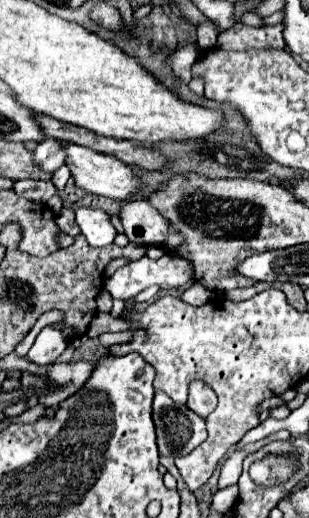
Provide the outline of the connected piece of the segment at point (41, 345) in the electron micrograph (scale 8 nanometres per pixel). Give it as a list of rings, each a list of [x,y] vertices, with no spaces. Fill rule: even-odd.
[[[45,326],[39,332],[35,344],[31,346],[27,358],[31,362],[39,364],[39,366],[47,366],[47,364],[53,364],[65,348],[67,348],[67,340],[63,340],[61,330],[51,328],[51,326]]]

